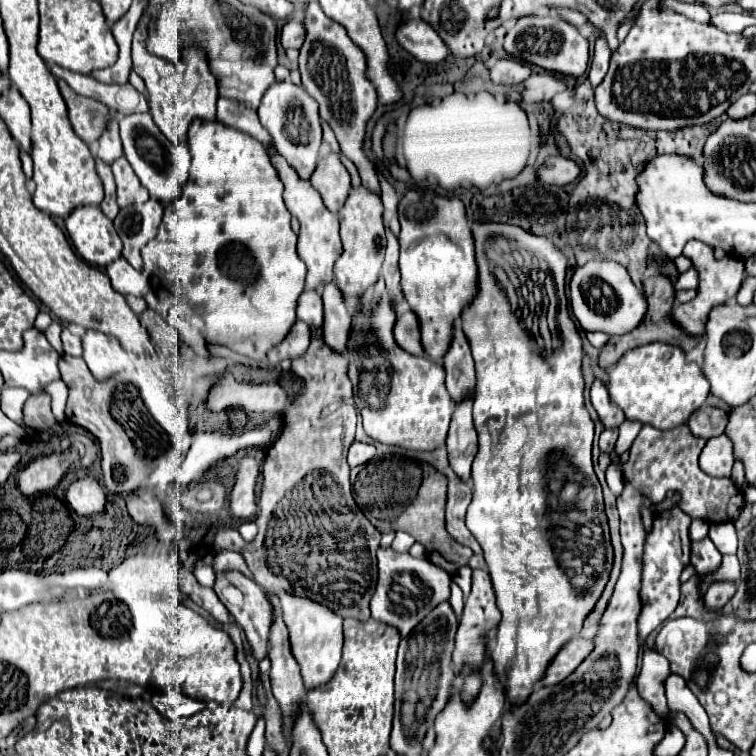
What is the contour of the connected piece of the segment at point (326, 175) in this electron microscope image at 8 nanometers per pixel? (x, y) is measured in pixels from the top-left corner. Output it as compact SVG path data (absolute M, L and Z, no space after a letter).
M325 154L321 156L313 176L311 176L313 188L323 198L323 204L329 208L329 212L337 214L341 206L347 200L347 194L351 190L351 180L347 168L341 164L337 154Z

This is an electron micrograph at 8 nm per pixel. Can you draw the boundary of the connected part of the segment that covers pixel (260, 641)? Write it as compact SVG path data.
M225 572L225 574L217 574L217 582L215 582L215 594L223 600L223 604L227 606L227 610L231 612L231 616L235 618L235 622L243 628L249 644L251 644L251 654L255 660L263 660L267 658L267 644L269 644L269 626L273 624L273 606L269 604L267 594L247 576L239 574L239 572Z

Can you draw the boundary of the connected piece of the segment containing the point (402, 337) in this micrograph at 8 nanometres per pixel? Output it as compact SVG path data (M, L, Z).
M403 312L397 318L393 336L395 336L397 344L401 344L401 348L405 348L405 352L417 354L417 356L425 354L423 346L421 346L421 338L419 338L419 322L413 312Z

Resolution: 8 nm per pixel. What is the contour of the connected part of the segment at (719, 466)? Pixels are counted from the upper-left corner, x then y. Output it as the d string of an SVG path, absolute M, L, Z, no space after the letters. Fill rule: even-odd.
M725 433L715 438L709 438L701 456L699 466L711 476L731 476L735 459L733 456L733 444L727 440Z

